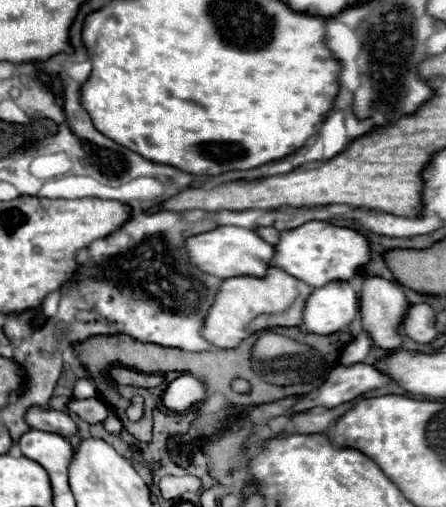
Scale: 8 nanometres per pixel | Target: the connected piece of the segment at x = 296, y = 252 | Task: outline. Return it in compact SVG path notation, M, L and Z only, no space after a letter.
M309 221L293 231L283 231L281 241L275 245L275 267L305 281L313 289L331 281L351 281L363 275L371 261L371 245L365 235L353 229L335 227L325 221Z

